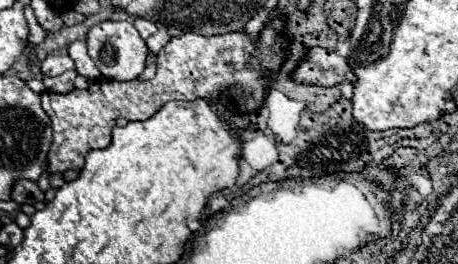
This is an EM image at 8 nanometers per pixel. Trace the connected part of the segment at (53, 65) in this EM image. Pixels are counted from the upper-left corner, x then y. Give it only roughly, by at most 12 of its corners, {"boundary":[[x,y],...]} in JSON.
{"boundary":[[67,54],[47,56],[41,62],[43,76],[59,76],[73,68]]}

